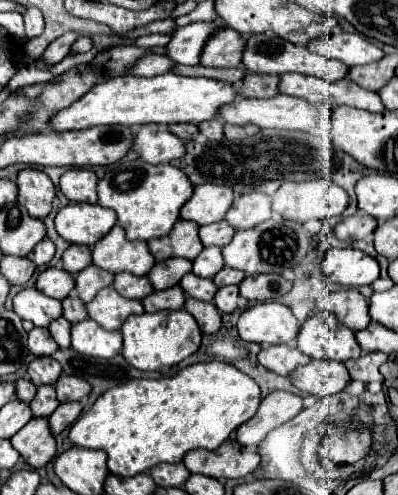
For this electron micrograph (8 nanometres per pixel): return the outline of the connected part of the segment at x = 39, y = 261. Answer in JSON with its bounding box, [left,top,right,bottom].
[28,238,54,266]

